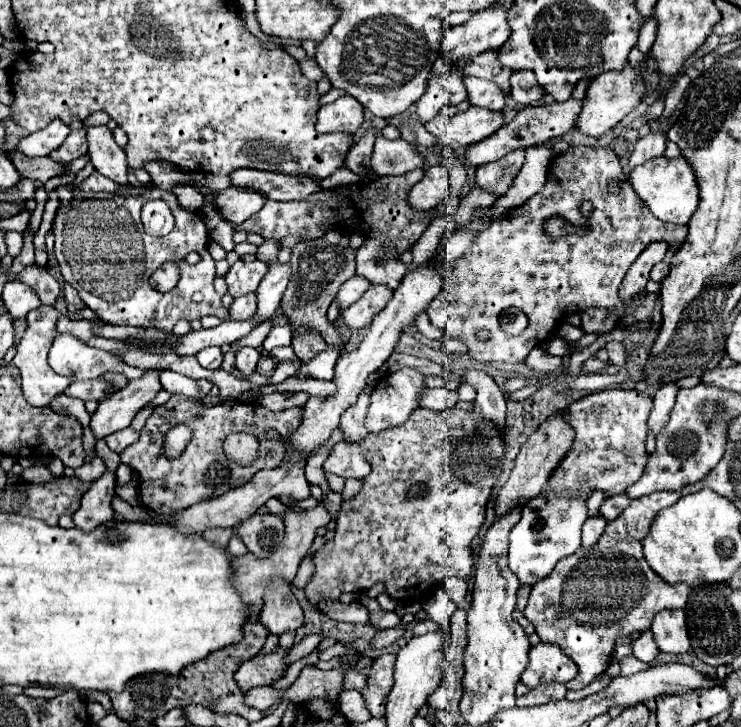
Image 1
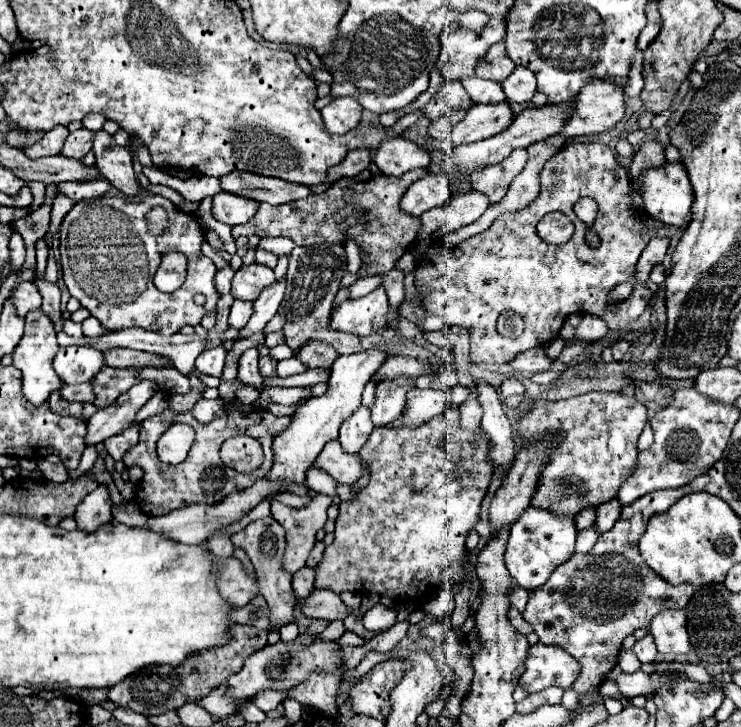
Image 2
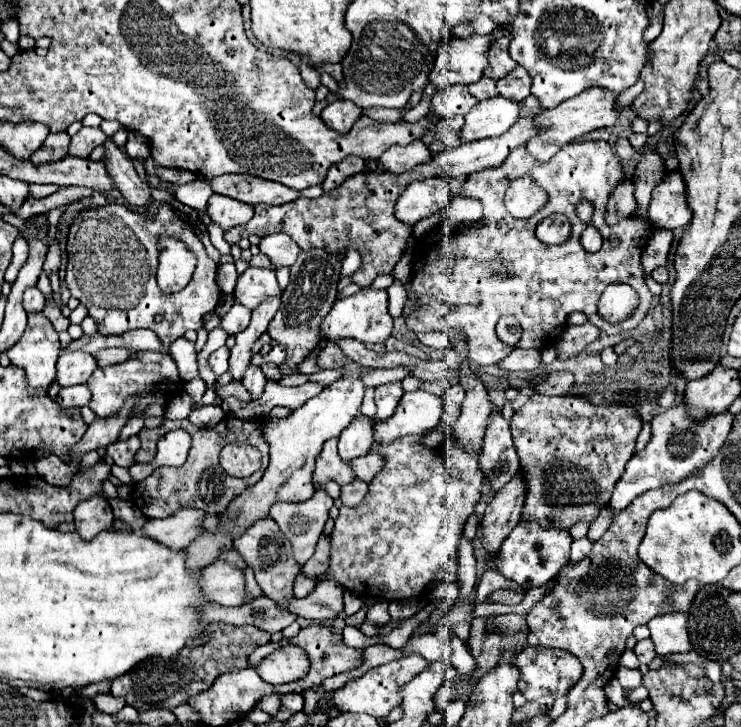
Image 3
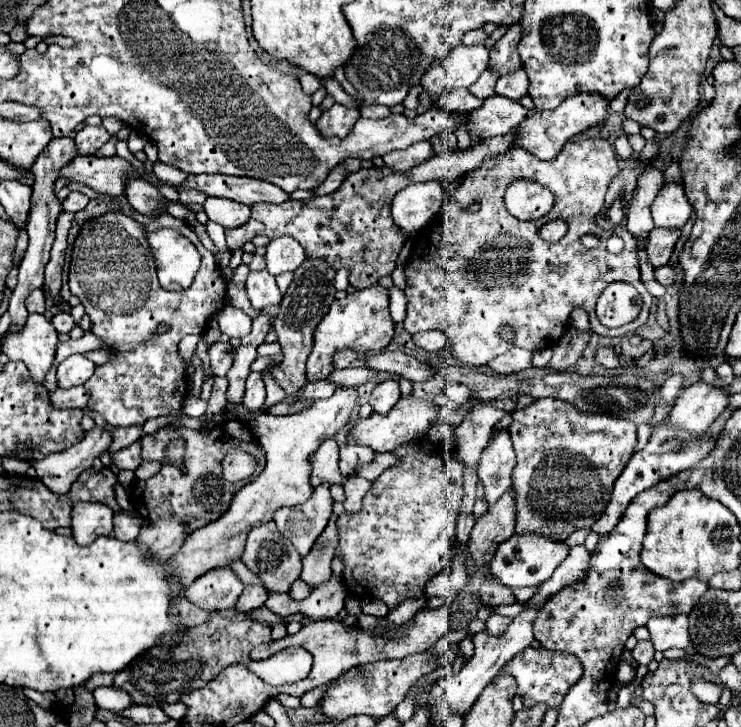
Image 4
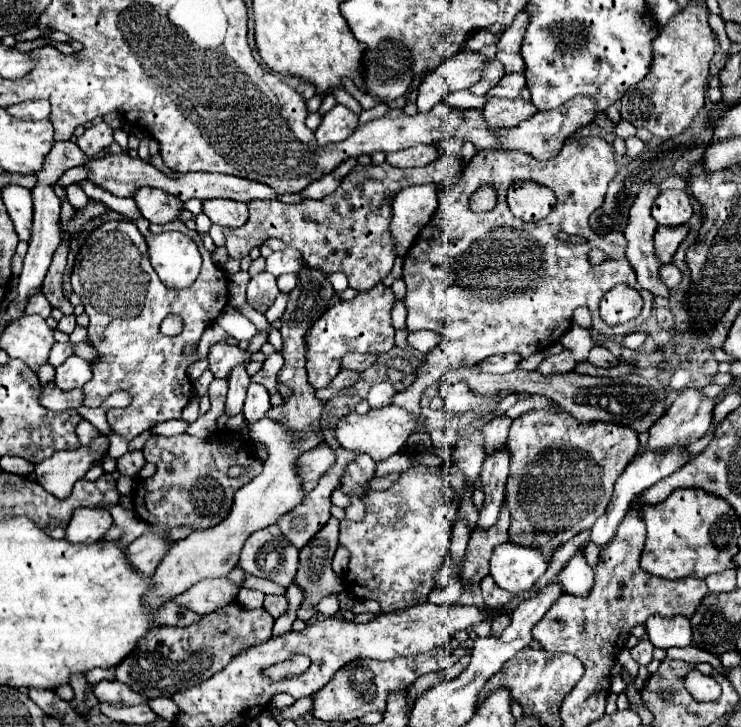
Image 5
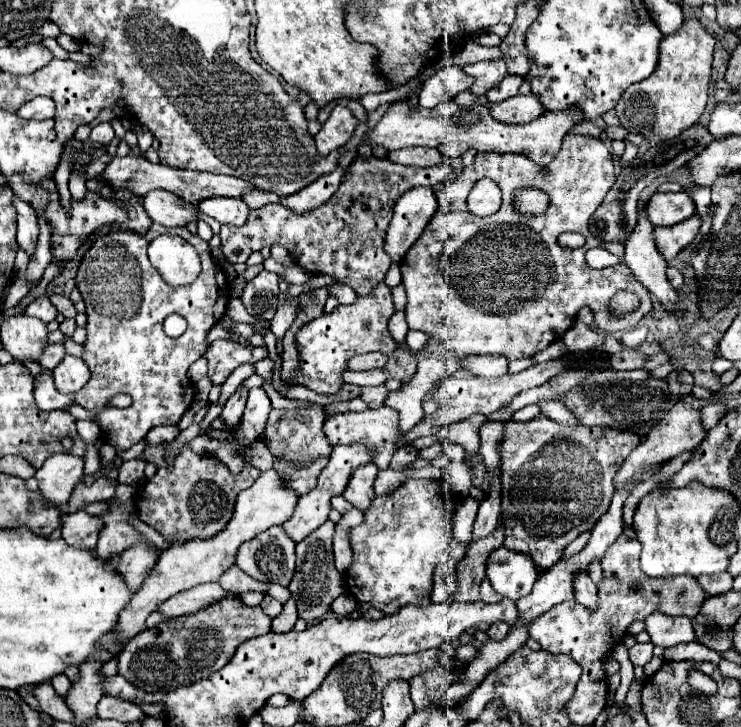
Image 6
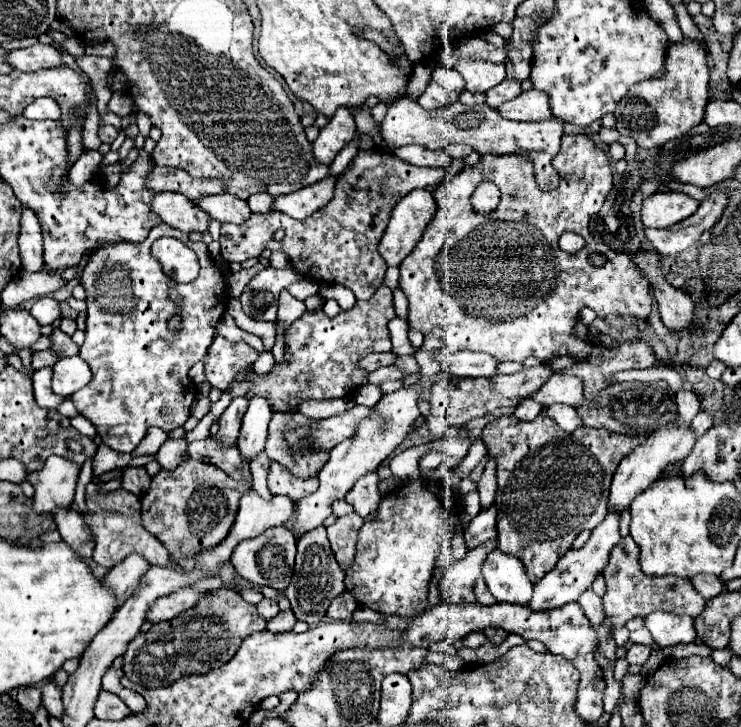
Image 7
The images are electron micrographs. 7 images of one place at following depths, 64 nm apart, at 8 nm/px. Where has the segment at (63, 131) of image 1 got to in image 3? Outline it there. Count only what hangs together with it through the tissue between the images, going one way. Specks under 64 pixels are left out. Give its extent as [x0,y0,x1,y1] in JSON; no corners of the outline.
[32,132,70,164]

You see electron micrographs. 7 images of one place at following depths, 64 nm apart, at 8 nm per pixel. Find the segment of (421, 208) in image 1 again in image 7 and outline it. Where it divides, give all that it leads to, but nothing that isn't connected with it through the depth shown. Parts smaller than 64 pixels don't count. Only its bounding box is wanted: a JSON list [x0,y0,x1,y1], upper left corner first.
[380,190,436,266]

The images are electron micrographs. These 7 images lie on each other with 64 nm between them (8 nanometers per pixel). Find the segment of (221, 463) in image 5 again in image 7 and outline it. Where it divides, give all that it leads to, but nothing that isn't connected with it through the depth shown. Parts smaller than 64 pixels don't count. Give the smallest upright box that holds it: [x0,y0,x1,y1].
[142,458,250,568]

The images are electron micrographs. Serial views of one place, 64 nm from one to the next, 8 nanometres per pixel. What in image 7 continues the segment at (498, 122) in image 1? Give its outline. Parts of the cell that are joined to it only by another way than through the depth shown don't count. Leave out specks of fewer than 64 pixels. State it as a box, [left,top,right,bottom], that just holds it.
[500,88,552,122]

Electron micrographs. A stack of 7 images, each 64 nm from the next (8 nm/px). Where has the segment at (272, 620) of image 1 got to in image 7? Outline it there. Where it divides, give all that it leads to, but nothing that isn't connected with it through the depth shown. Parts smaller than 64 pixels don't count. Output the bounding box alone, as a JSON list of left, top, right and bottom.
[232,526,296,590]

